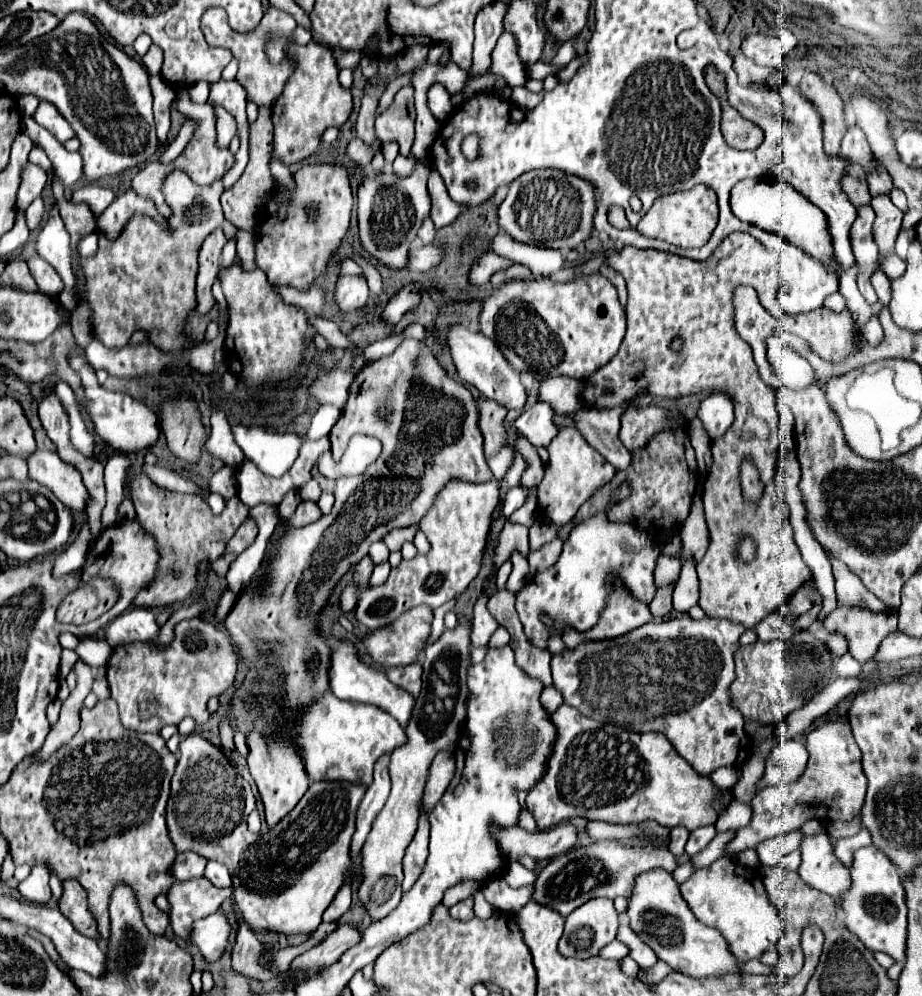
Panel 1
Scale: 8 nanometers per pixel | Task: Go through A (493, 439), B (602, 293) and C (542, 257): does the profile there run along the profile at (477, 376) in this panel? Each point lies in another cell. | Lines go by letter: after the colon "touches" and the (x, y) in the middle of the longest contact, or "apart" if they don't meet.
A: touches (493, 400)
B: touches (499, 350)
C: apart

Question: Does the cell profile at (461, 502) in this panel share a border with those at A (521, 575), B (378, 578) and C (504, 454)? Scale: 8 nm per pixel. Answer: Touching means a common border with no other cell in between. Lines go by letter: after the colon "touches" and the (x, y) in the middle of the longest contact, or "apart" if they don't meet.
A: apart
B: touches (382, 582)
C: touches (496, 483)

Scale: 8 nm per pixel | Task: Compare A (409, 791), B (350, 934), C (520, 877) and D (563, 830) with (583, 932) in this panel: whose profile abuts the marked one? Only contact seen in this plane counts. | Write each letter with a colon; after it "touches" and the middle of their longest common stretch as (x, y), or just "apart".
A: apart
B: apart
C: apart
D: apart

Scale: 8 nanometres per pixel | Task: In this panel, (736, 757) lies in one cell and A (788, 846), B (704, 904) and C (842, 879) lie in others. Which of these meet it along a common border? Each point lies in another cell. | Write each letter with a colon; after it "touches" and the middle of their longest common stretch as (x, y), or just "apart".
A: apart
B: apart
C: apart

